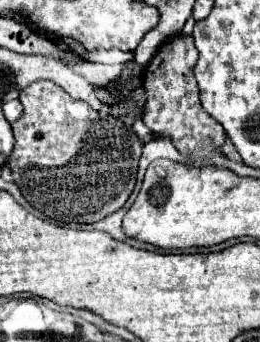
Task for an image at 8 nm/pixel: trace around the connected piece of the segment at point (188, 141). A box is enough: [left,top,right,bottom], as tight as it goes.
[142,34,226,158]

